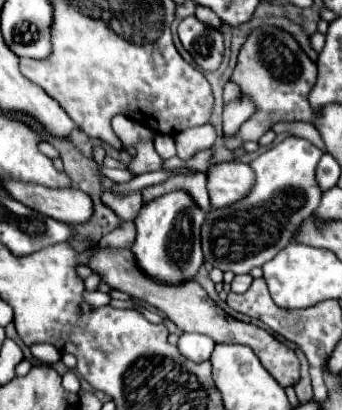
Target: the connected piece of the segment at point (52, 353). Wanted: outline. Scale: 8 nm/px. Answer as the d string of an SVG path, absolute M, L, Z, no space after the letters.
M39 343L39 345L31 345L31 353L33 357L43 363L43 365L53 365L55 361L61 359L61 355L57 353L57 349L53 345L47 345L47 343Z

